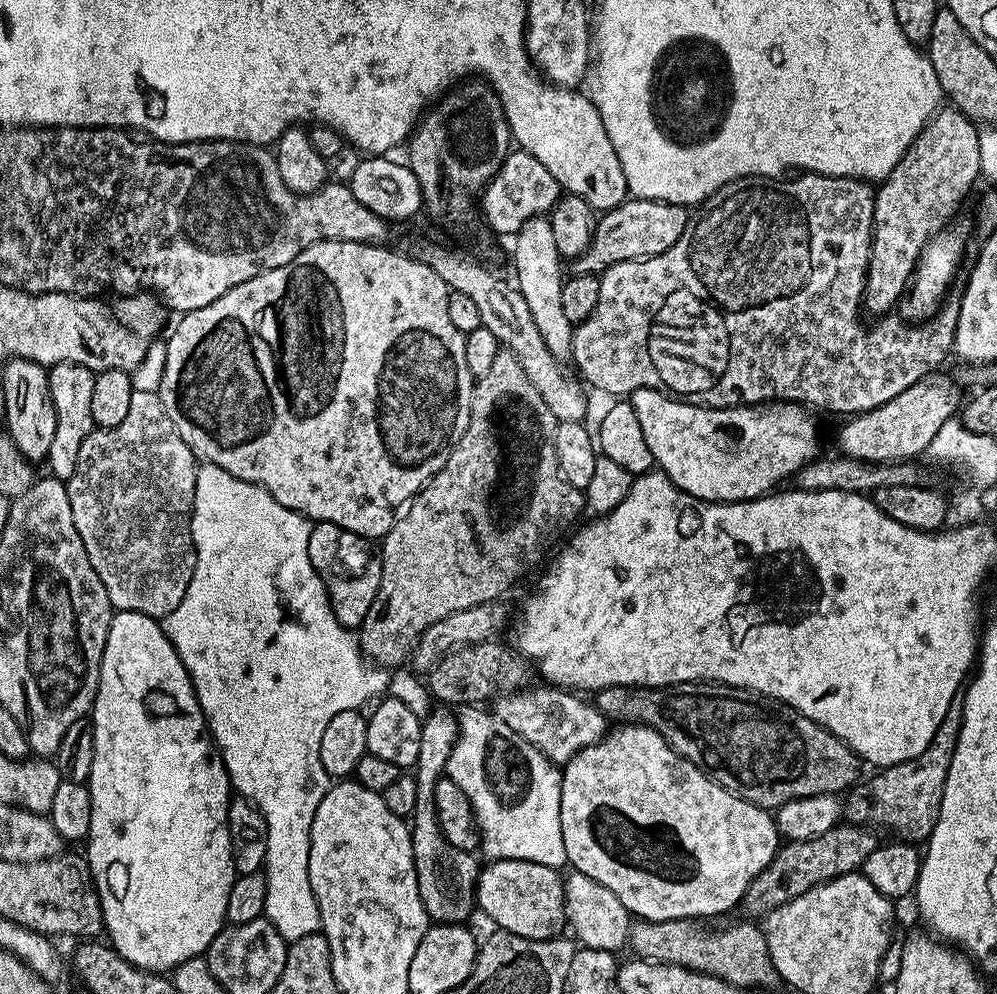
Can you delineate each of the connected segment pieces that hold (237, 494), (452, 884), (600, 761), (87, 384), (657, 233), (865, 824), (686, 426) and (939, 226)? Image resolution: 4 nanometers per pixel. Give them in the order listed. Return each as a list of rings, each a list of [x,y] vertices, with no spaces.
[[[201,463],[196,470],[196,485],[192,498],[192,544],[196,548],[196,565],[190,578],[190,586],[182,598],[182,602],[170,615],[163,617],[162,627],[168,641],[180,655],[180,661],[186,666],[188,677],[192,679],[192,688],[204,711],[204,722],[208,735],[224,761],[228,772],[228,782],[236,788],[243,799],[249,800],[266,820],[266,858],[263,871],[266,873],[266,904],[263,917],[270,921],[282,938],[291,942],[298,938],[306,938],[306,934],[320,932],[320,907],[316,901],[314,890],[310,886],[310,826],[314,818],[314,810],[318,810],[318,802],[328,792],[330,778],[320,761],[320,743],[322,730],[326,730],[330,718],[334,714],[342,714],[342,710],[357,710],[360,703],[367,698],[368,692],[360,688],[364,684],[364,664],[357,637],[349,629],[343,628],[328,602],[328,592],[324,589],[320,575],[308,557],[308,533],[310,524],[300,513],[282,506],[277,500],[258,484],[247,484],[244,480],[234,478],[226,470],[213,464]]]
[[[444,706],[434,708],[427,713],[428,717],[423,717],[420,726],[422,742],[414,765],[418,786],[418,802],[410,817],[414,866],[418,878],[418,894],[429,921],[438,924],[464,924],[467,916],[476,908],[476,880],[480,877],[481,865],[476,864],[477,857],[473,853],[458,850],[446,842],[436,817],[434,790],[445,775],[452,748],[460,736],[460,721],[455,711]]]
[[[631,722],[613,727],[603,739],[586,746],[563,765],[560,774],[560,840],[566,842],[568,864],[575,871],[586,874],[594,878],[594,882],[606,886],[606,890],[613,892],[633,917],[642,920],[691,920],[705,918],[704,916],[720,916],[723,912],[730,911],[735,904],[737,907],[743,901],[750,882],[754,882],[754,878],[758,878],[758,874],[762,874],[762,870],[770,866],[782,843],[773,813],[769,809],[759,808],[749,800],[726,790],[703,768],[694,766],[694,762],[679,756],[662,738],[662,734],[658,734],[647,724]]]
[[[54,364],[48,368],[48,385],[56,411],[56,429],[54,442],[50,442],[46,467],[57,480],[66,482],[72,477],[78,462],[78,450],[82,450],[82,442],[94,431],[90,398],[94,394],[95,381],[93,372],[81,364]]]
[[[629,198],[617,208],[603,213],[597,219],[596,229],[590,238],[590,246],[581,256],[571,257],[571,275],[586,276],[589,274],[603,274],[610,266],[627,260],[644,260],[648,256],[657,256],[678,238],[688,228],[690,223],[689,209],[683,204],[671,204],[665,200],[638,200]]]
[[[953,702],[950,710],[946,710],[946,718],[942,718],[942,726],[938,726],[930,746],[918,754],[918,758],[879,769],[872,774],[876,776],[870,777],[865,784],[857,783],[843,797],[843,819],[849,824],[859,824],[861,828],[871,828],[881,833],[893,832],[896,835],[893,837],[904,842],[927,841],[940,817],[942,790],[946,790],[946,774],[950,774],[952,751],[960,733],[961,711],[961,705]]]
[[[637,388],[630,403],[659,471],[667,474],[674,487],[699,500],[756,500],[771,493],[779,480],[792,478],[820,452],[816,420],[799,402],[705,408],[669,398],[659,388]]]
[[[951,106],[941,107],[929,120],[927,126],[914,138],[910,150],[890,170],[890,174],[875,189],[874,222],[872,223],[872,245],[868,259],[868,279],[864,282],[863,307],[876,314],[888,314],[892,306],[905,295],[922,250],[937,232],[943,231],[952,214],[968,196],[968,191],[981,179],[980,132],[977,125],[963,112]]]

